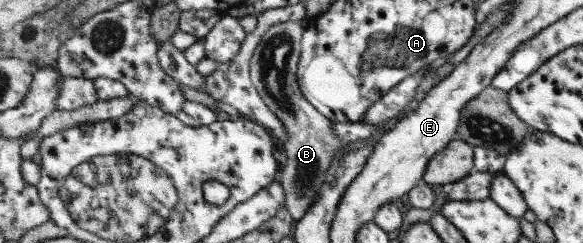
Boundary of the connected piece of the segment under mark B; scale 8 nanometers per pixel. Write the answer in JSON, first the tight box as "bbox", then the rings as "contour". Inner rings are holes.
{"bbox":[250,21,359,221],"contour":[[[286,21],[271,27],[258,45],[250,65],[254,87],[287,126],[289,139],[281,145],[283,162],[279,183],[285,189],[286,205],[296,221],[315,205],[323,183],[327,181],[327,170],[331,169],[331,162],[339,155],[356,149],[359,144],[345,143],[339,139],[335,133],[335,123],[323,115],[302,92],[298,74],[306,28],[299,21]]]}

